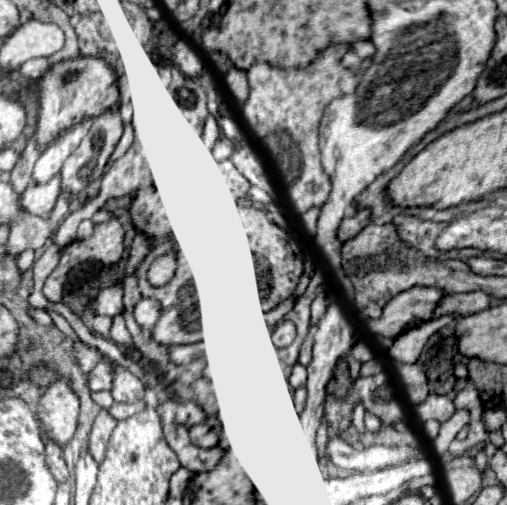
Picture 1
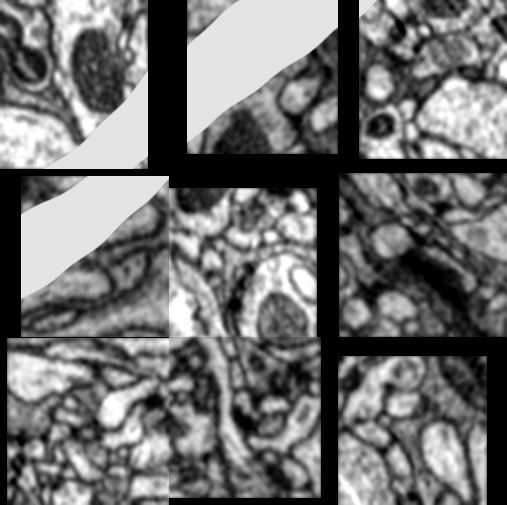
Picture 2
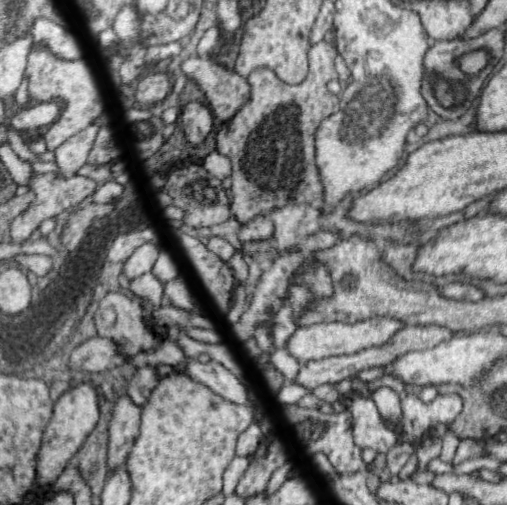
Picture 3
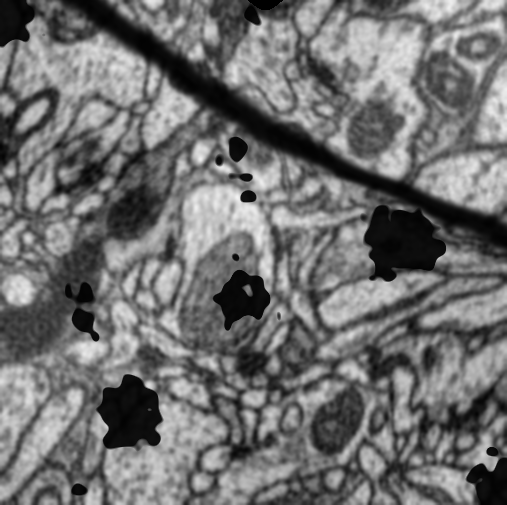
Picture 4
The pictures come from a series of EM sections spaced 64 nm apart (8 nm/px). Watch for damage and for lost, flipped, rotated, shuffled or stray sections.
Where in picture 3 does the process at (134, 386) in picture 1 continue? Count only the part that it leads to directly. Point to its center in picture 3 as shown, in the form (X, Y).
(116, 316)

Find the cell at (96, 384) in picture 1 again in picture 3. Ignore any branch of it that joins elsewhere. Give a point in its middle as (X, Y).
(97, 355)

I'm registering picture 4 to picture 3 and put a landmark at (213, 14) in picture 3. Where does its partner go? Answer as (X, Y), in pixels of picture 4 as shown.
(201, 22)

